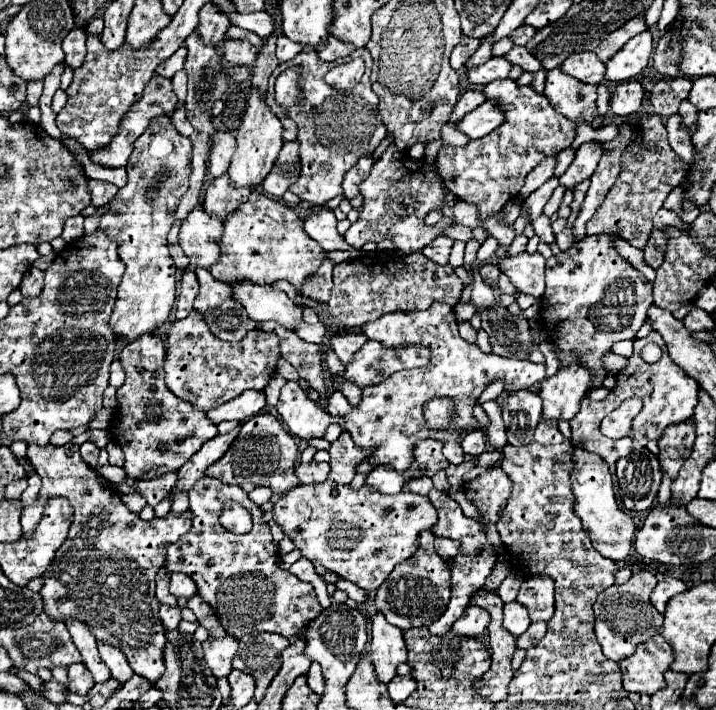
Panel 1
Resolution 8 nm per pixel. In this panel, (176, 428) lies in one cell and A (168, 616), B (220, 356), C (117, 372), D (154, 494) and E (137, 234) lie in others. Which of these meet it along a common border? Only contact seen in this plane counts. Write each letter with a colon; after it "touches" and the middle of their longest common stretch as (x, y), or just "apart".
A: apart
B: touches (169, 388)
C: touches (124, 372)
D: touches (156, 478)
E: touches (139, 336)

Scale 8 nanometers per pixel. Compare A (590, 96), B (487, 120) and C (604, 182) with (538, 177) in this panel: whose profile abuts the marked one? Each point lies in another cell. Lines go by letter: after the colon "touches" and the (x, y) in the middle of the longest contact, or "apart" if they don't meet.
A: apart
B: apart
C: apart

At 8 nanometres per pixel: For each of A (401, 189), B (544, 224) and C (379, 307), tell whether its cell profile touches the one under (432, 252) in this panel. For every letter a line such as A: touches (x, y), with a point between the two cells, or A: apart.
A: touches (430, 241)
B: apart
C: touches (432, 260)

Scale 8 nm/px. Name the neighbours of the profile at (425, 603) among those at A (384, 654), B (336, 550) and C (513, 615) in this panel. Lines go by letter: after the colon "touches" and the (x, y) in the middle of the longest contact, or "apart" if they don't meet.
A: touches (390, 622)
B: touches (402, 561)
C: apart

